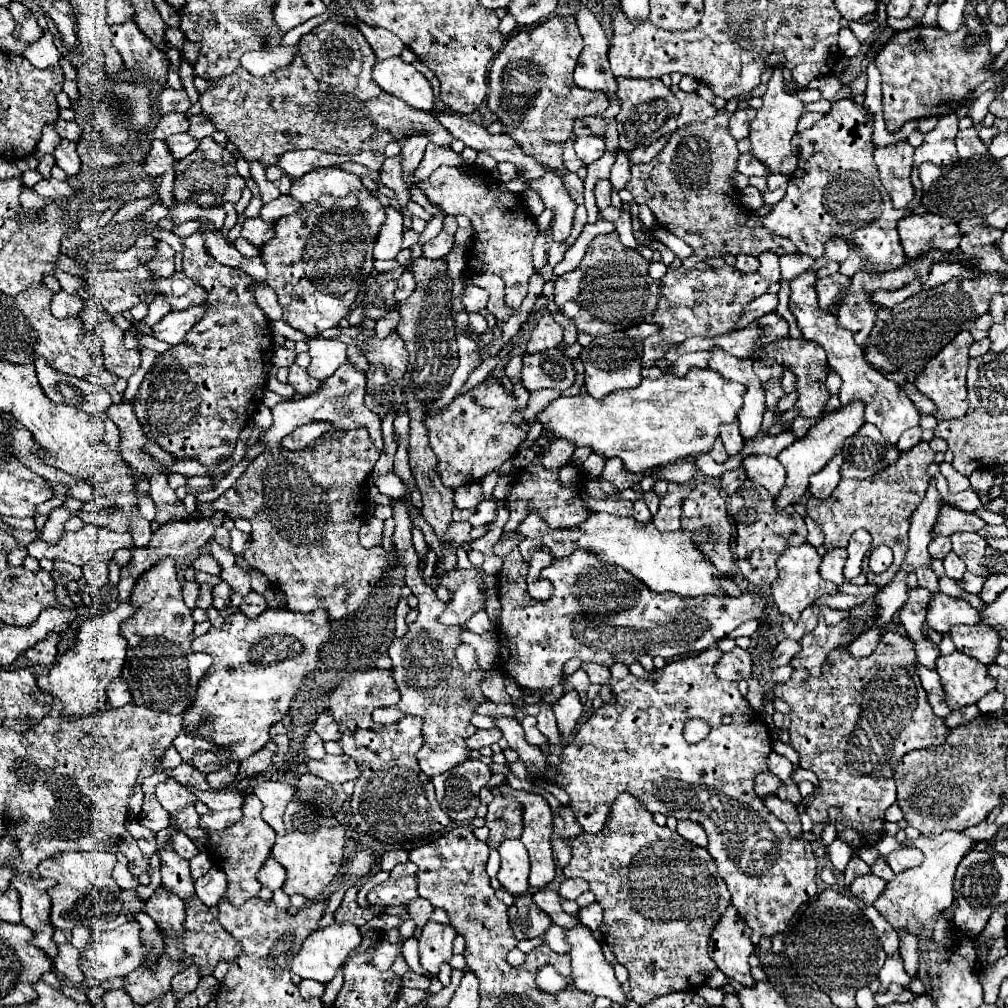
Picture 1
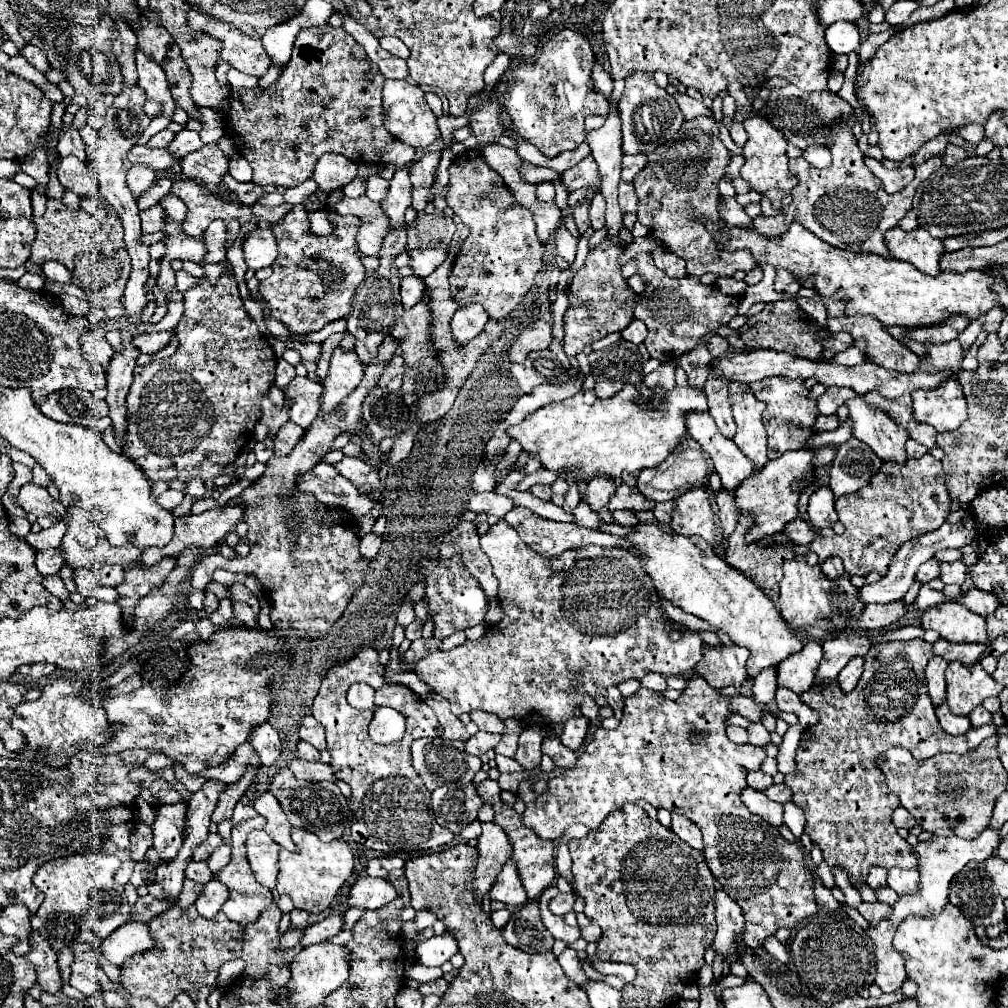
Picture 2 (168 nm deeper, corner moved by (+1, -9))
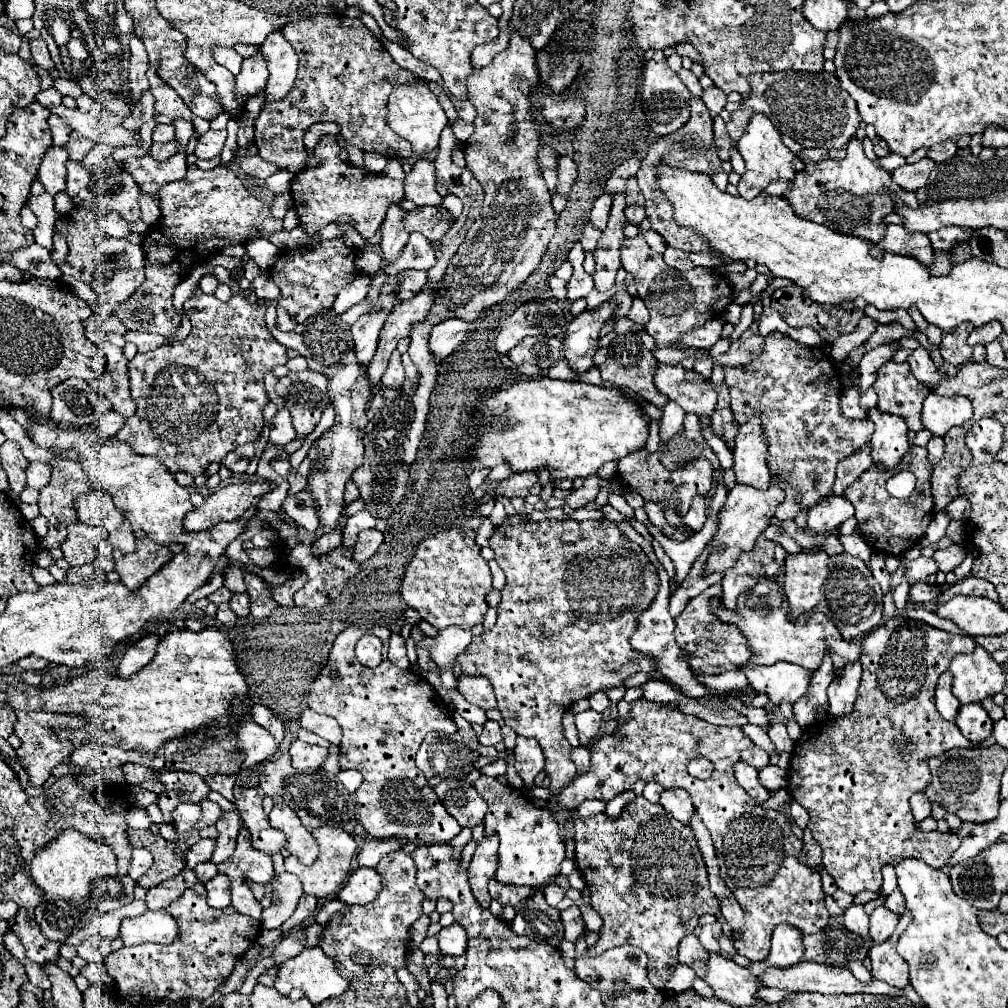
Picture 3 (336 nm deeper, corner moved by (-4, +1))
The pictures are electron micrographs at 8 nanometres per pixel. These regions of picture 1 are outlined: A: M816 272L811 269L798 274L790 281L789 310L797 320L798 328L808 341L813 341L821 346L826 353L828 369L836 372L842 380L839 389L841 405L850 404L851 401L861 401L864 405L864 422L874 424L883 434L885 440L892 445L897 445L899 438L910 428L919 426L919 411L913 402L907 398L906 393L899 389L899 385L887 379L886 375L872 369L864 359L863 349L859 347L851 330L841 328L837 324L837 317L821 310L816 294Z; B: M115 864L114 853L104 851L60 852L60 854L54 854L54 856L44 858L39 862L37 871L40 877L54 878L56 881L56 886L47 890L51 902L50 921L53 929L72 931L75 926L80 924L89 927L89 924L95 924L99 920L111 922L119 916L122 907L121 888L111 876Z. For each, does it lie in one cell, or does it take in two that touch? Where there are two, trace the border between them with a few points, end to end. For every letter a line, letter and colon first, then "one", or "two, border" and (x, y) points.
A: one
B: one

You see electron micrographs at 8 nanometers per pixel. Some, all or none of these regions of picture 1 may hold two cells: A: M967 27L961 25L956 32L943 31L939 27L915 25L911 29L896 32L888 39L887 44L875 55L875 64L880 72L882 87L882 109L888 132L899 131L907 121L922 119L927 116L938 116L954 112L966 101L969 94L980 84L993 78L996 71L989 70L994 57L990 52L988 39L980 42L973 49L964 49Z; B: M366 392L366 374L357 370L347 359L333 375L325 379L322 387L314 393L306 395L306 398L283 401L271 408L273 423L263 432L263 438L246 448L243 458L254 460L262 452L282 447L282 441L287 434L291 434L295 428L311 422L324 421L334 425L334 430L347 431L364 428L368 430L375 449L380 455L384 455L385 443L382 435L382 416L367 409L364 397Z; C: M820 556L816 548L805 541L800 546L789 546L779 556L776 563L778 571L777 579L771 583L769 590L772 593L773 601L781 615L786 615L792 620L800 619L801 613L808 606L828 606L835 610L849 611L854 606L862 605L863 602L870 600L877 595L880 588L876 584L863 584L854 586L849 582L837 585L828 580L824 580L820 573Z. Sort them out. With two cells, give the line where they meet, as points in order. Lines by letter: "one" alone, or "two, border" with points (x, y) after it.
A: one
B: one
C: two, border (838, 585), (835, 593), (820, 596), (814, 604)

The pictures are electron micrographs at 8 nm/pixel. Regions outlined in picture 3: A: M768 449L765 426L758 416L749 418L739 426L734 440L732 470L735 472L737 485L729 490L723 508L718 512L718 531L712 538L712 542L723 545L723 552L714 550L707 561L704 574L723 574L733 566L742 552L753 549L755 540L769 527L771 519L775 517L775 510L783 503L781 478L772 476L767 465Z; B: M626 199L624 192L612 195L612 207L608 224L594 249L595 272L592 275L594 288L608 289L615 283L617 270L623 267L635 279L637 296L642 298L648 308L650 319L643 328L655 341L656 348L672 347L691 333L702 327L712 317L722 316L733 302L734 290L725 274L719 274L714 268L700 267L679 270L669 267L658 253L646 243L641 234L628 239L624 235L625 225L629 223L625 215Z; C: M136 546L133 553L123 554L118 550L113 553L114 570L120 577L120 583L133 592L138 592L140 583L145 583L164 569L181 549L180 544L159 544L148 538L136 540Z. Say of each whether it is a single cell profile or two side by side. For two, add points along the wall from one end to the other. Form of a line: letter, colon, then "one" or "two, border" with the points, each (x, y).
A: two, border (771, 475), (767, 487), (764, 489), (743, 482), (737, 483)
B: two, border (626, 238), (620, 248), (620, 263), (622, 266)
C: one

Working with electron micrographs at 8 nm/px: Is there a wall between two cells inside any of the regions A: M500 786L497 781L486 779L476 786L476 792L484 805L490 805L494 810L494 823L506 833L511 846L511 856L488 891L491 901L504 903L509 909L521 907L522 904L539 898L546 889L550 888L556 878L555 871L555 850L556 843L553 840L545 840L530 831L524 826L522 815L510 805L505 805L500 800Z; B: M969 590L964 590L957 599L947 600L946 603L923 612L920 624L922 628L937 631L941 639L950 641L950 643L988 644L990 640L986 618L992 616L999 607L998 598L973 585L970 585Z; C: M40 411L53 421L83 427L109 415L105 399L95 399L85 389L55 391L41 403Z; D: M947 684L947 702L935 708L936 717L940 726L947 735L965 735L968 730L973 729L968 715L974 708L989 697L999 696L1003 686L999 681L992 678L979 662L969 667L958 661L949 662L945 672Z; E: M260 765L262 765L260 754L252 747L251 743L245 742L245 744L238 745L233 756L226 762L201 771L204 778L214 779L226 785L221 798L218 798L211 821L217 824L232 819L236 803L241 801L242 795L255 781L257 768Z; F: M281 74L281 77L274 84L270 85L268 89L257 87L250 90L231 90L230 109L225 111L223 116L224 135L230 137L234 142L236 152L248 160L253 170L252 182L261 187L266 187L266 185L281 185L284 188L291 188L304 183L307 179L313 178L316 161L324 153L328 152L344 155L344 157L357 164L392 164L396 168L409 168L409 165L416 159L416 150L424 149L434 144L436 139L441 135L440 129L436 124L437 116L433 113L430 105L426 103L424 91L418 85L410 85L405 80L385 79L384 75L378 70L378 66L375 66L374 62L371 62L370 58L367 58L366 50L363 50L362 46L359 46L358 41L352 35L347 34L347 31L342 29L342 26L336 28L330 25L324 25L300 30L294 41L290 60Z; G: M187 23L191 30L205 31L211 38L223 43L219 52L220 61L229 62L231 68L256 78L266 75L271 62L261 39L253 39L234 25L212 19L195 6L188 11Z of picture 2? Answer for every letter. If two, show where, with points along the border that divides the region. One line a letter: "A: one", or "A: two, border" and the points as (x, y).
A: two, border (511, 859), (525, 895), (529, 899)
B: two, border (956, 599), (970, 609), (985, 618)
C: one
D: two, border (947, 702), (947, 707), (953, 714), (967, 716)
E: two, border (256, 768), (251, 766), (241, 777), (226, 785)
F: two, border (386, 79), (381, 90), (383, 126), (394, 137), (416, 149)
G: one

